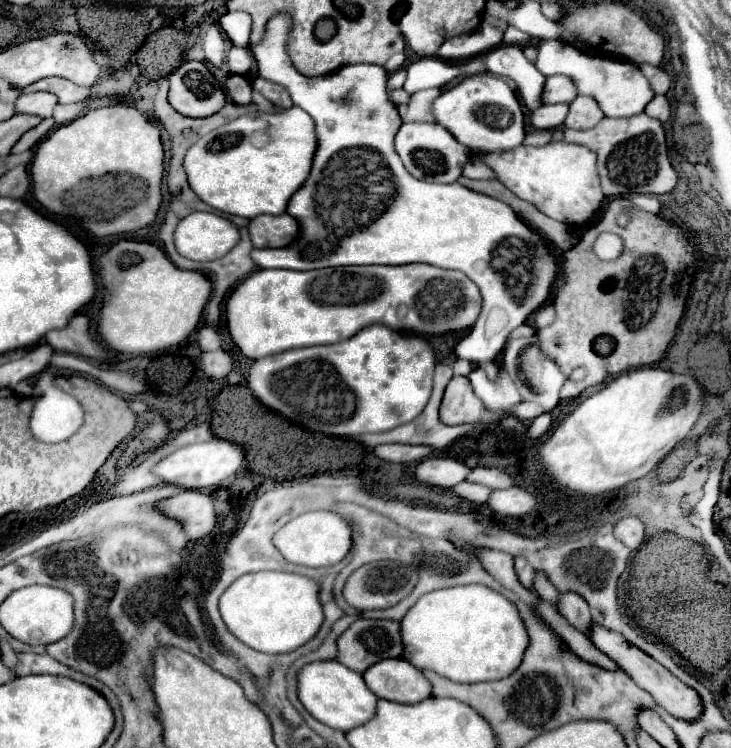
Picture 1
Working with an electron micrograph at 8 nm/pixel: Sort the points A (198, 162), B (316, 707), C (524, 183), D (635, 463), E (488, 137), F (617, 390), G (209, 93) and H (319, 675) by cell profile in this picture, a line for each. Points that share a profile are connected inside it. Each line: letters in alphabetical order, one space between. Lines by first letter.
A
B H
C
D F
E
G

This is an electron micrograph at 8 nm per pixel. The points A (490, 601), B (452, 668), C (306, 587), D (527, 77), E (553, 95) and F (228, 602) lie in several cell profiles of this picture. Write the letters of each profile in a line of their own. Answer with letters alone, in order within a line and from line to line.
A B
C F
D
E

